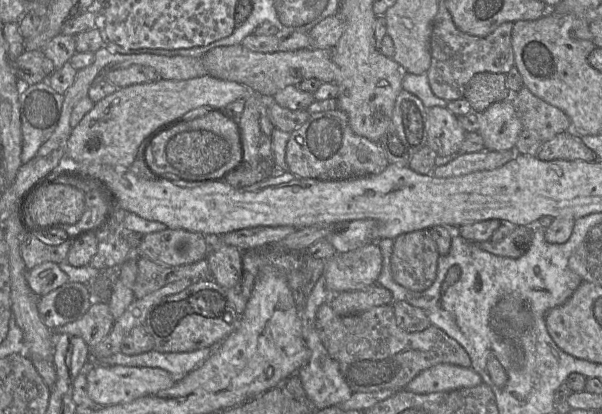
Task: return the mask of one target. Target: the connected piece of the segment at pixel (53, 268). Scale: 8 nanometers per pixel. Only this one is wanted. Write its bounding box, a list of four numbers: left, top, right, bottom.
[26,262,70,297]

